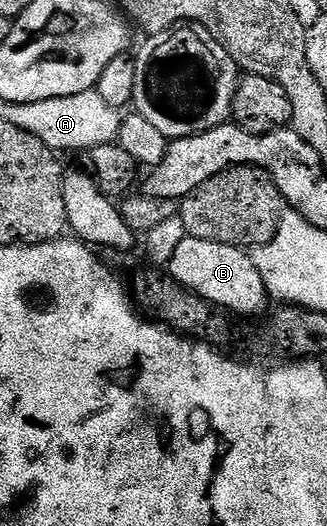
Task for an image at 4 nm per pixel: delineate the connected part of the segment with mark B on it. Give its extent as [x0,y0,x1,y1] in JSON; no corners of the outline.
[168,236,268,319]

